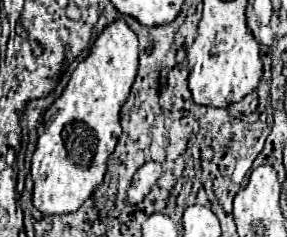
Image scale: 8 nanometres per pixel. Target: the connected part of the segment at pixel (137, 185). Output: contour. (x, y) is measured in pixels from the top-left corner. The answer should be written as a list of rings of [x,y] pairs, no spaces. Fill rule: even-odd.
[[[146,162],[142,168],[138,168],[128,188],[128,204],[142,202],[160,176],[162,176],[162,166],[158,162]]]

